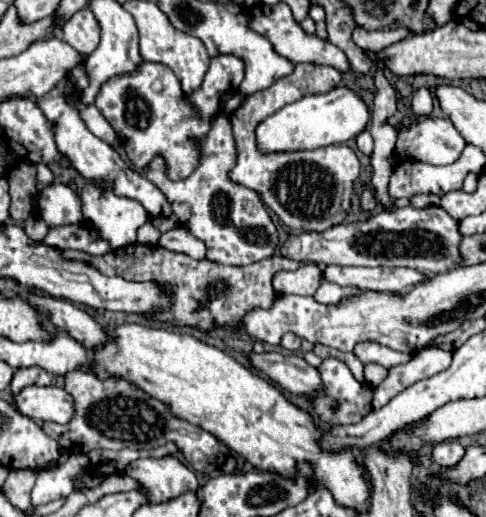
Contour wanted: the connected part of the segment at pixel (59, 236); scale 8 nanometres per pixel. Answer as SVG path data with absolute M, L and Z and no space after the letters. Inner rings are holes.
M86 221L52 227L40 243L56 249L78 249L90 255L106 255L112 251L110 243L100 235L100 231Z

